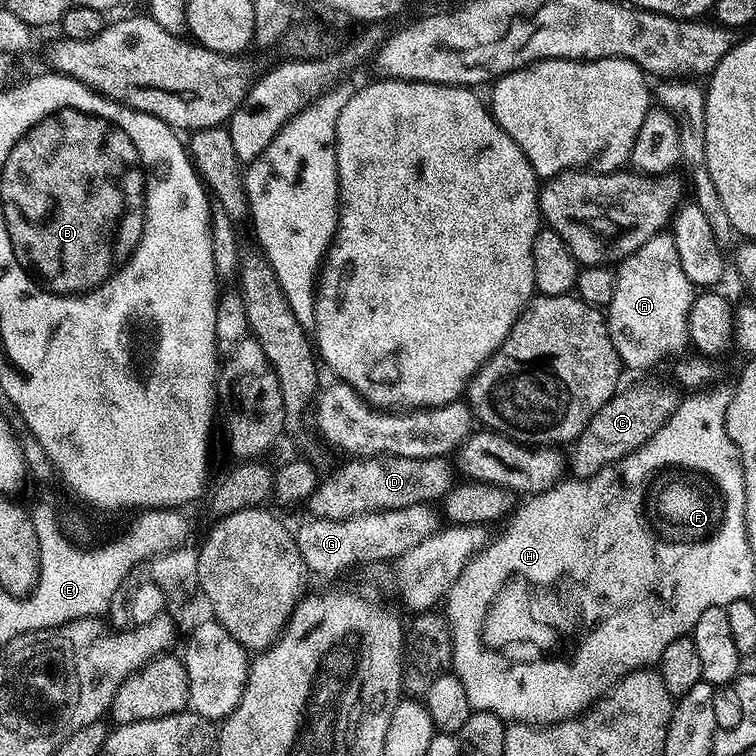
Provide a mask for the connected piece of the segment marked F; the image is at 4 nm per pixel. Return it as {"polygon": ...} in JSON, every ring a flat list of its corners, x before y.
{"polygon":[[659,464,650,472,650,512,652,512,652,526,660,534,652,534,654,542,666,546,698,546,715,539,723,529,724,519,728,511,728,500,724,495,724,488,712,472,704,468,692,467,691,464]]}

